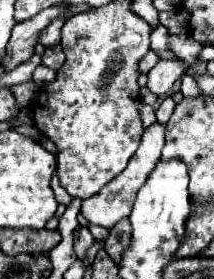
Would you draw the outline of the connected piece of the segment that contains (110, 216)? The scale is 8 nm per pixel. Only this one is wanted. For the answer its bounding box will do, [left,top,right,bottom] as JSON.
[82,125,164,229]

